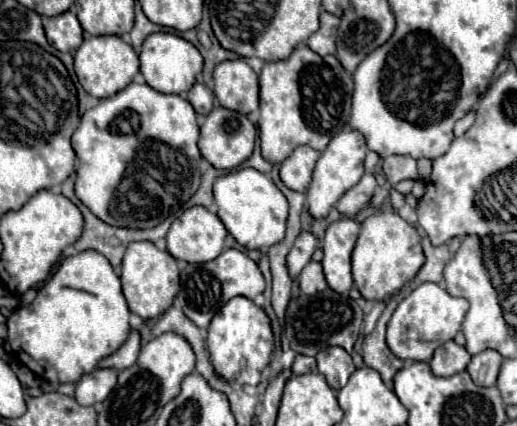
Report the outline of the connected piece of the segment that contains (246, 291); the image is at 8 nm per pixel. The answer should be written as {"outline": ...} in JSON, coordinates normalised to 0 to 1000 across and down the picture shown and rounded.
{"outline":[[[443,582],[408,615],[358,620],[358,629],[350,634],[350,685],[338,704],[369,756],[377,756],[385,770],[400,770],[416,732],[427,718],[435,718],[435,709],[443,709],[451,695],[474,695],[489,704],[509,681],[513,681],[513,653],[501,624],[466,587]]]}

